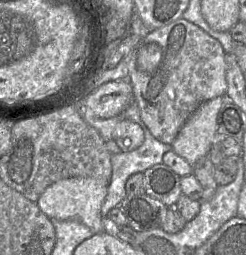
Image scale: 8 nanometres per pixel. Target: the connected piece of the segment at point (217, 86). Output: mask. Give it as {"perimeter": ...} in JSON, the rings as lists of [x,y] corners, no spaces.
{"perimeter":[[[179,18],[150,32],[131,54],[128,80],[140,118],[158,141],[172,146],[180,129],[204,102],[227,92],[226,53],[197,25]]]}

